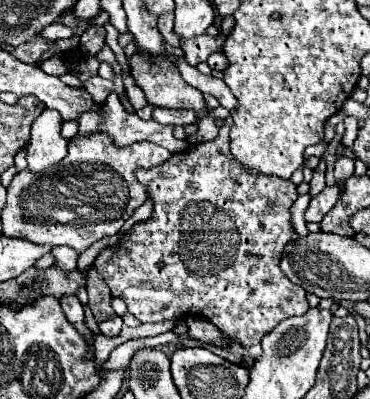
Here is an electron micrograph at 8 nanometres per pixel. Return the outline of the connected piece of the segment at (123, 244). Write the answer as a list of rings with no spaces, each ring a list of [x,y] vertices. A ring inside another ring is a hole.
[[[226,119],[226,123],[220,127],[218,137],[204,141],[204,143],[196,143],[190,145],[186,151],[182,153],[172,153],[172,157],[152,169],[136,169],[134,175],[138,179],[138,183],[142,183],[146,187],[146,195],[148,199],[154,203],[152,215],[146,221],[134,223],[128,231],[124,231],[120,235],[120,239],[114,245],[108,245],[106,249],[102,249],[98,253],[98,257],[94,259],[94,269],[104,277],[106,285],[110,287],[112,297],[120,297],[124,299],[124,303],[128,305],[128,311],[142,323],[156,323],[156,321],[168,321],[168,319],[186,319],[186,317],[206,317],[208,321],[212,321],[222,333],[226,333],[230,339],[238,341],[252,359],[258,359],[262,355],[262,347],[260,341],[266,333],[270,333],[280,321],[294,317],[294,315],[302,315],[308,311],[308,301],[306,301],[306,291],[298,285],[294,285],[286,275],[280,273],[280,255],[286,243],[298,239],[296,231],[292,229],[290,223],[290,207],[296,201],[298,193],[296,193],[296,185],[288,179],[278,179],[278,177],[270,177],[270,175],[262,175],[262,173],[254,173],[250,169],[246,169],[244,165],[240,165],[240,161],[234,159],[234,155],[230,153],[230,143],[228,143],[228,129],[230,129],[230,119]]]

